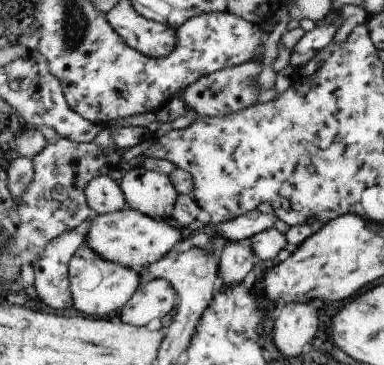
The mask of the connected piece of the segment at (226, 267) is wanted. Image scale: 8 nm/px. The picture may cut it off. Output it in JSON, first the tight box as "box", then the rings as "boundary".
{"box":[221,241,259,282],"boundary":[[[230,241],[221,254],[221,273],[225,282],[243,282],[259,260],[251,245],[243,246],[237,241]]]}

